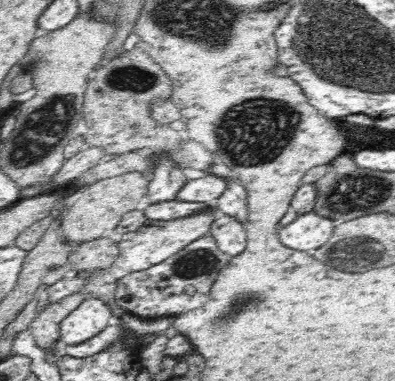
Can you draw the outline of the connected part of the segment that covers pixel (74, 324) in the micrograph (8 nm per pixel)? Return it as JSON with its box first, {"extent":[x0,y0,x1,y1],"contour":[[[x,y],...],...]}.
{"extent":[60,297,112,345],"contour":[[[89,297],[60,323],[60,337],[66,345],[80,345],[109,327],[112,311],[100,299]]]}

